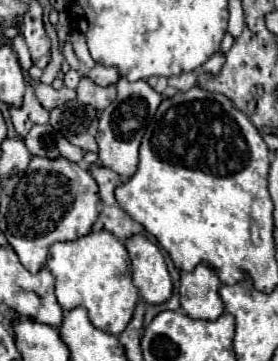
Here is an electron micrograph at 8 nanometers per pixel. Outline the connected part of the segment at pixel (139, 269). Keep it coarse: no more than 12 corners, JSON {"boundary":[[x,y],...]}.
{"boundary":[[145,235],[125,247],[133,283],[147,303],[165,303],[173,285],[159,247]]}

